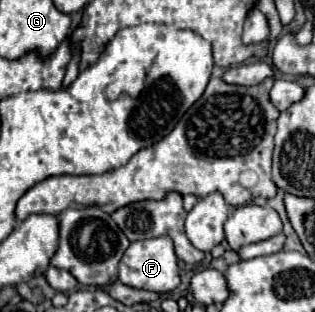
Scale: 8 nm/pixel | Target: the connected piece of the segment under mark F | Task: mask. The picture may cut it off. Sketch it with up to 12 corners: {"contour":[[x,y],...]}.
{"contour":[[171,239],[131,243],[119,281],[155,293],[179,285]]}

